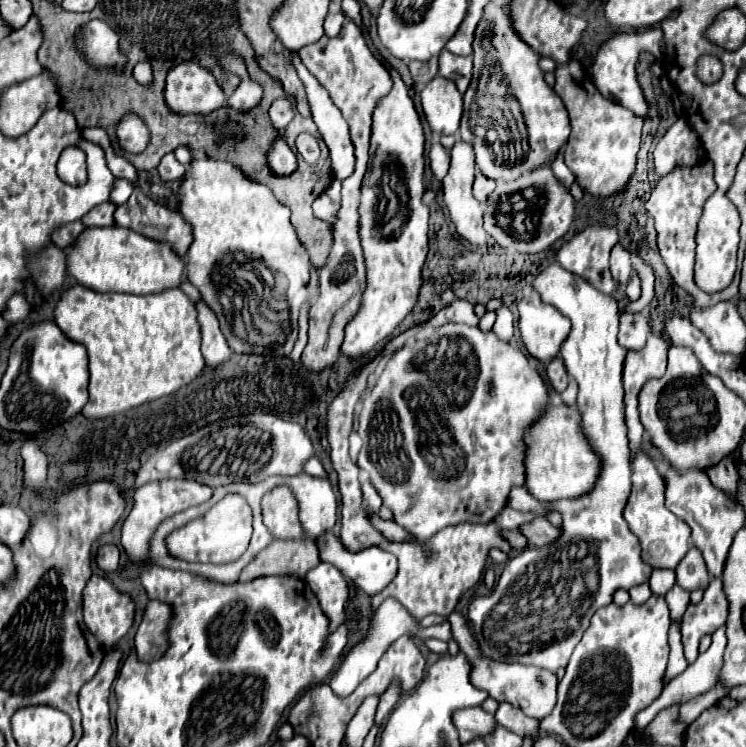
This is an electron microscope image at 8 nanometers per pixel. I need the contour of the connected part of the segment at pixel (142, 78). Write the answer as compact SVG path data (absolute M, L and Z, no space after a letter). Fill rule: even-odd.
M138 62L134 66L134 78L140 84L144 84L144 86L152 84L152 80L154 80L154 76L152 76L152 64L150 62Z

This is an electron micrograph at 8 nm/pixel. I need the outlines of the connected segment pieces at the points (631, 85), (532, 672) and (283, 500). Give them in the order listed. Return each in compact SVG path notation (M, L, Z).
M648 28L640 34L622 34L622 32L612 34L608 38L608 42L602 44L602 48L600 48L600 52L592 64L592 82L604 98L616 100L618 104L630 108L642 120L646 121L650 106L648 106L644 92L638 84L638 78L636 78L636 62L638 62L638 56L642 50L652 52L658 58L664 56L664 34L660 32L660 28Z
M452 612L448 616L448 622L452 624L454 640L460 644L460 650L468 656L468 660L472 664L470 680L472 680L472 684L476 684L476 688L486 690L498 702L510 702L510 704L522 708L524 714L534 716L534 718L546 718L552 712L552 708L556 706L556 684L558 684L556 676L552 672L536 668L536 666L522 666L522 664L506 664L506 662L498 662L498 660L488 660L488 656L484 656L480 652L480 646L478 646L476 638L470 634L468 622L460 612Z
M278 486L270 490L262 498L262 514L266 528L274 538L286 538L286 540L306 538L304 528L298 520L298 506L288 488Z

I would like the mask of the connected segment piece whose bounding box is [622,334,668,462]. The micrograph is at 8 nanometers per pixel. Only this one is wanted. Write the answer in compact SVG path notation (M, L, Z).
M650 334L648 342L642 350L628 352L624 360L624 390L626 390L626 426L628 426L628 440L630 440L630 462L632 456L640 450L642 440L642 424L638 416L638 392L642 390L648 378L660 378L666 372L666 354L668 344L658 336Z

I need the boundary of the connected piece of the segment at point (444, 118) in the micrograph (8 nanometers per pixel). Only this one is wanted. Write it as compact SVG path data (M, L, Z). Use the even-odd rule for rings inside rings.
M436 76L422 90L422 108L426 120L436 134L454 134L462 116L462 94L454 80Z

